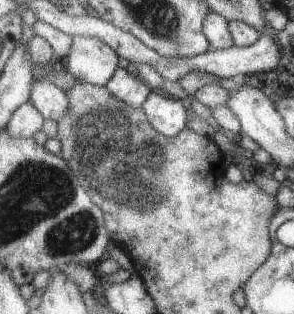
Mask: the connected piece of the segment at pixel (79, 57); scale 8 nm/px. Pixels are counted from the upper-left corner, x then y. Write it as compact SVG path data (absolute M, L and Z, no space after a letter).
M74 35L68 71L77 79L106 87L124 60L111 45L97 37Z

